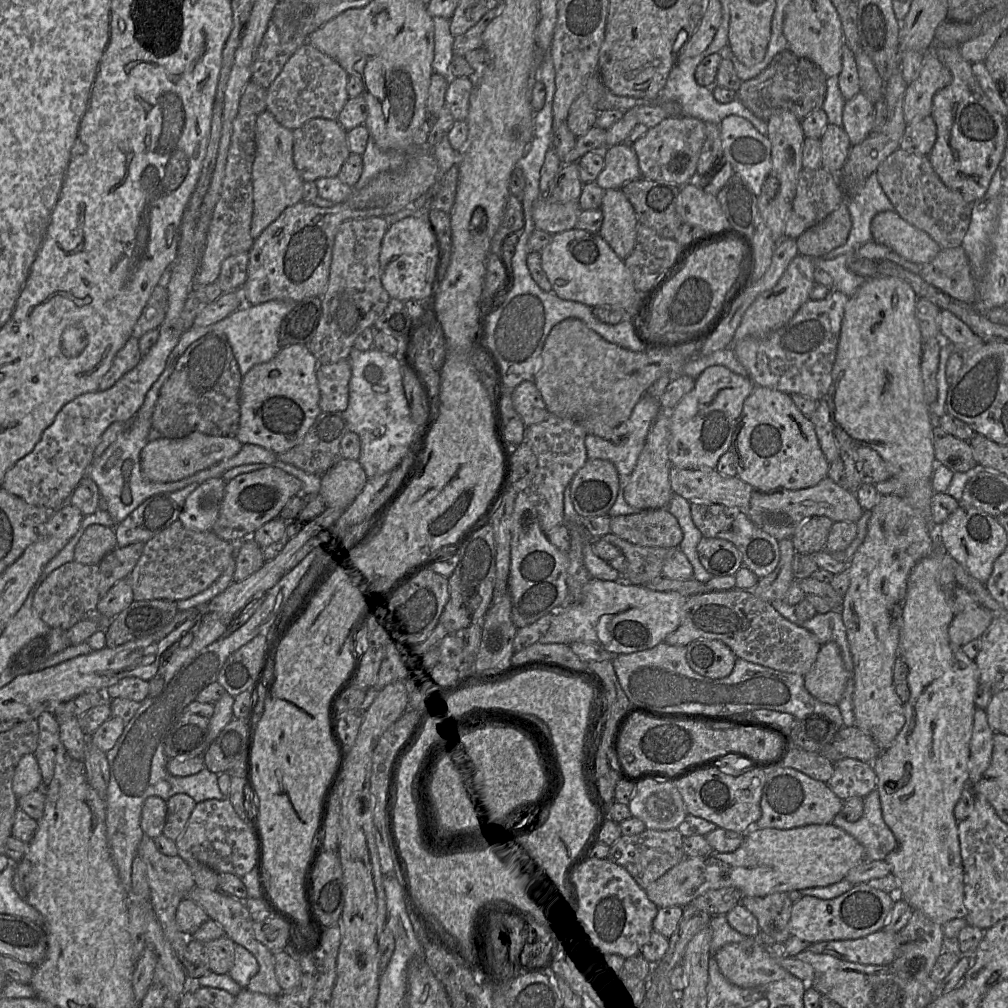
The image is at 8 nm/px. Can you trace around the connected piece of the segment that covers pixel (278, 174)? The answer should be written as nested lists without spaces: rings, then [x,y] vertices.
[[[269,111],[256,120],[255,159],[252,166],[253,216],[250,233],[255,240],[288,207],[302,201],[303,185],[293,162],[293,131],[279,124]]]

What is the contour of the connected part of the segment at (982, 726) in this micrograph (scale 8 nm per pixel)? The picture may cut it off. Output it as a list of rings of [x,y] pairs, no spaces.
[[[976,708],[969,744],[968,785],[977,783],[991,763],[994,732],[988,724],[986,710]]]

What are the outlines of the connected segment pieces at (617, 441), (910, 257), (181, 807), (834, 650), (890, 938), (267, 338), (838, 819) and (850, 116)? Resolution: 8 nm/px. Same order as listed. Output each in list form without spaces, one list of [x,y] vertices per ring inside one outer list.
[[[645,393],[633,408],[629,418],[613,430],[610,440],[605,440],[592,434],[587,434],[585,438],[585,447],[588,459],[608,460],[614,464],[618,472],[619,490],[614,504],[607,513],[610,518],[641,512],[641,510],[630,506],[625,501],[624,489],[630,480],[637,459],[644,447],[649,430],[661,409],[659,399],[655,399]]]
[[[882,211],[871,222],[872,240],[909,262],[924,265],[935,258],[940,246],[924,231],[906,222],[893,211]]]
[[[175,794],[166,801],[167,815],[162,834],[172,841],[180,837],[197,803],[187,794]]]
[[[833,641],[823,644],[815,662],[804,676],[806,690],[819,701],[838,706],[847,682],[848,672],[838,644]]]
[[[879,930],[858,939],[822,941],[808,945],[808,950],[863,965],[888,965],[896,954],[896,933]]]
[[[271,300],[258,305],[243,304],[238,310],[215,324],[192,327],[182,334],[178,344],[168,357],[165,369],[168,366],[174,370],[177,359],[185,353],[186,349],[192,343],[204,335],[215,331],[226,335],[239,366],[240,373],[244,376],[252,367],[268,362],[280,351],[281,348],[278,342],[280,324],[296,304],[295,302],[280,300]]]
[[[878,791],[863,797],[863,814],[855,822],[844,819],[841,811],[831,822],[855,838],[865,850],[865,860],[883,860],[897,846],[897,841],[885,824]]]
[[[862,92],[846,100],[842,112],[842,128],[851,146],[861,143],[873,130],[874,103]]]

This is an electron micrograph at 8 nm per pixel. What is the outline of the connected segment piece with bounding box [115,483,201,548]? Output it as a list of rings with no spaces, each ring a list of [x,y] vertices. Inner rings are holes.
[[[193,483],[174,492],[148,498],[124,521],[116,525],[117,547],[146,543],[178,520],[187,497],[201,484]]]

